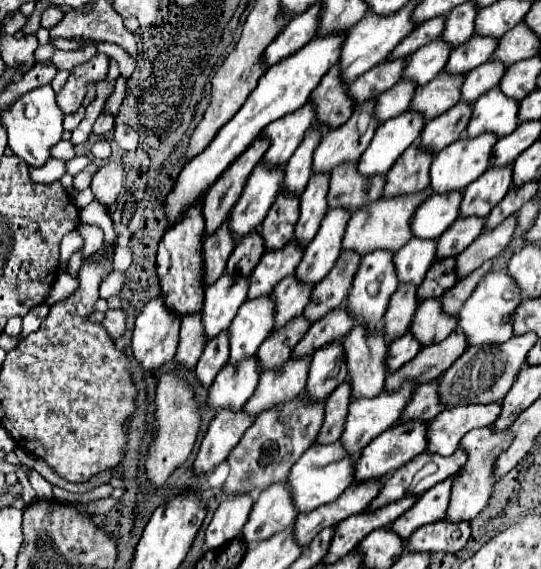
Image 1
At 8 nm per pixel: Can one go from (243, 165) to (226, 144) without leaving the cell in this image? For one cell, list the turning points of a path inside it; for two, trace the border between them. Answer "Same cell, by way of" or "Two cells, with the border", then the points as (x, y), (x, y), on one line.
Two cells, with the border (202, 197), (205, 196), (209, 187), (219, 178), (219, 175), (247, 149), (248, 144), (253, 143), (260, 136)

